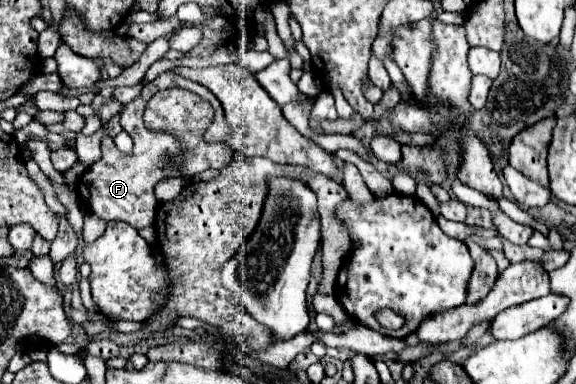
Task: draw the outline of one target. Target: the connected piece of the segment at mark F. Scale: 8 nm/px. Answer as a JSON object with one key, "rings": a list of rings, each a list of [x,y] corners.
{"rings":[[[168,70],[164,74],[160,74],[154,82],[148,82],[142,90],[142,94],[132,100],[130,104],[126,104],[122,108],[122,118],[120,118],[120,124],[122,128],[132,136],[132,142],[134,142],[134,148],[132,148],[132,154],[122,154],[109,136],[103,137],[101,142],[102,157],[96,164],[92,164],[84,174],[82,174],[82,180],[78,184],[78,192],[82,190],[82,200],[84,204],[90,208],[90,212],[94,216],[98,216],[100,220],[104,222],[110,222],[110,220],[122,220],[122,222],[128,222],[130,226],[134,226],[136,230],[142,230],[146,226],[152,226],[154,222],[154,212],[156,212],[156,196],[154,196],[154,186],[160,178],[170,178],[170,176],[182,176],[180,170],[174,170],[174,156],[180,152],[180,144],[176,142],[174,136],[170,134],[164,134],[164,132],[150,132],[146,130],[144,126],[144,120],[142,120],[142,114],[144,114],[144,108],[148,104],[148,98],[152,94],[156,94],[158,90],[164,90],[164,88],[190,88],[190,92],[198,94],[201,98],[204,98],[206,102],[210,102],[214,114],[214,121],[210,127],[203,134],[203,138],[206,142],[220,142],[224,136],[226,136],[226,120],[224,120],[224,112],[222,112],[222,106],[218,102],[218,98],[208,90],[204,88],[202,84],[198,82],[192,82],[180,74],[176,74],[174,70]]]}

